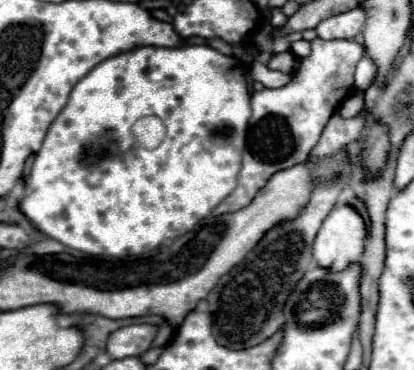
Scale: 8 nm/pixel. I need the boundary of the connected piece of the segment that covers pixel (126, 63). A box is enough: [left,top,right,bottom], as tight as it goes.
[19,45,251,257]

